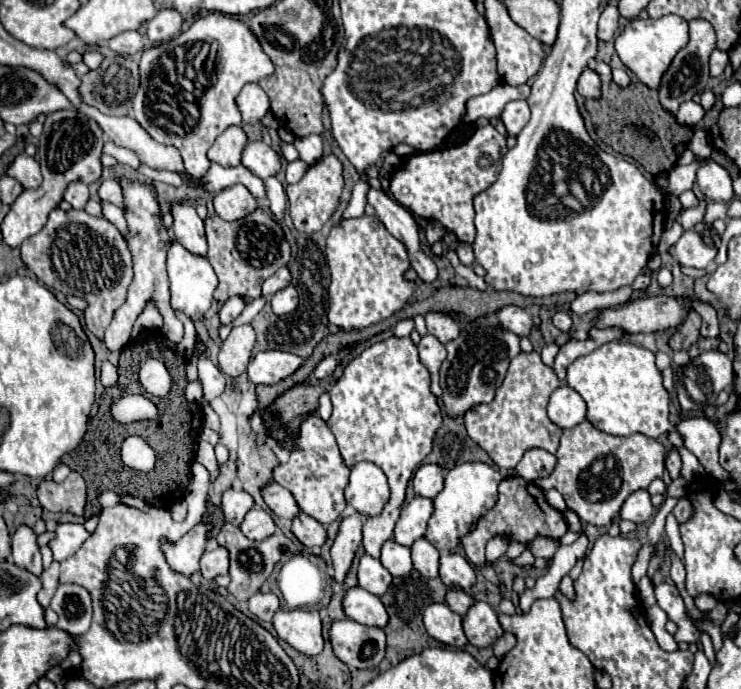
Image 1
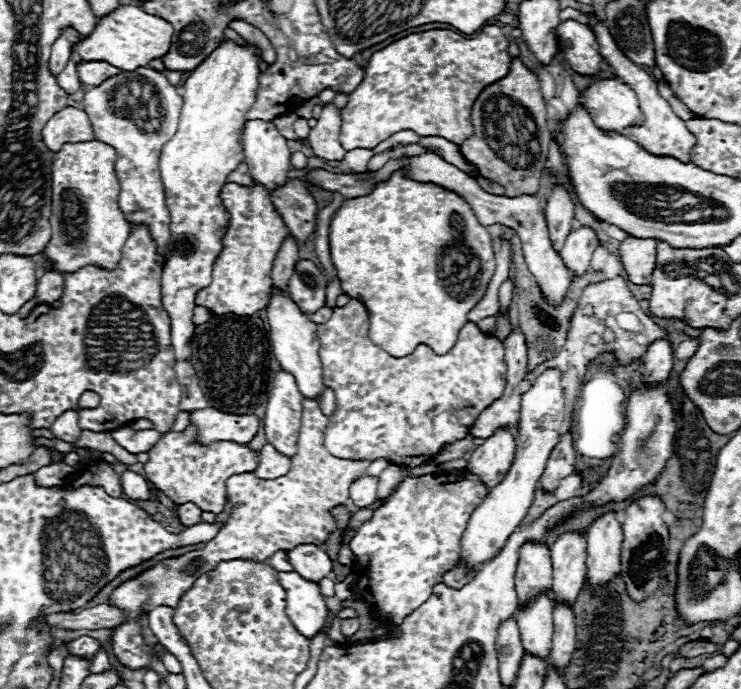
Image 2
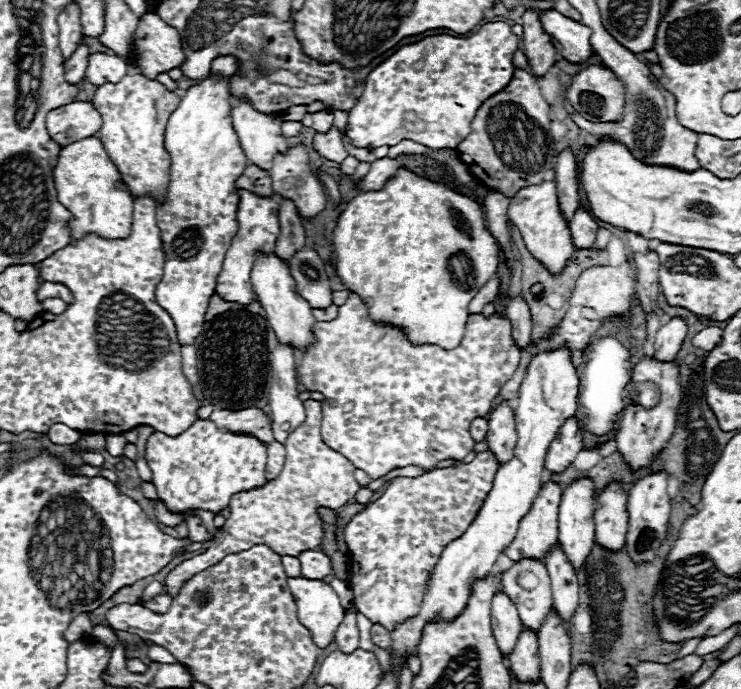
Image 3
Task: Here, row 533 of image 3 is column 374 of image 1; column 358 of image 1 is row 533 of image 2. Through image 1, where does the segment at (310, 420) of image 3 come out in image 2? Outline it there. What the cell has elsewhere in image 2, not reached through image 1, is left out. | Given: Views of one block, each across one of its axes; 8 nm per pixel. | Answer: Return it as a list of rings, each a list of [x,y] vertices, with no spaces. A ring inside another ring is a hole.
[[[303,399],[302,401],[302,421],[300,426],[300,436],[298,436],[298,452],[292,458],[292,470],[286,476],[280,476],[276,480],[260,480],[254,474],[238,474],[232,476],[226,482],[228,492],[228,501],[232,506],[232,511],[226,526],[222,526],[222,530],[204,544],[202,550],[194,550],[188,552],[184,556],[172,558],[172,560],[164,560],[156,566],[152,566],[150,570],[146,570],[144,574],[140,574],[138,578],[124,582],[120,588],[114,590],[112,594],[112,602],[114,606],[122,608],[128,614],[128,622],[114,628],[114,636],[112,636],[112,652],[114,656],[132,670],[138,668],[150,668],[150,648],[144,644],[144,638],[140,634],[140,614],[150,612],[156,606],[170,606],[176,608],[178,600],[182,598],[182,594],[198,580],[198,576],[214,570],[222,560],[266,560],[270,558],[274,552],[284,550],[286,548],[296,548],[298,544],[324,544],[328,534],[336,528],[334,518],[330,516],[330,508],[344,504],[344,500],[348,498],[350,492],[350,484],[358,478],[364,476],[368,470],[368,462],[364,460],[342,460],[332,456],[326,448],[324,448],[324,430],[326,430],[326,418],[320,414],[320,406],[318,402],[312,399]]]

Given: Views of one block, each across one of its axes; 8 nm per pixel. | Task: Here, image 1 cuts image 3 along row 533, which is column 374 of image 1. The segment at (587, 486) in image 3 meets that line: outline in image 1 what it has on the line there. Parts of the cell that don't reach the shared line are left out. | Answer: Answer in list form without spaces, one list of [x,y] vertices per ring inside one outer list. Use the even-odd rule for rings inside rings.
[[[364,554],[358,566],[358,586],[376,596],[382,596],[390,584],[392,584],[392,576],[388,574],[388,570],[384,570],[382,562]]]

